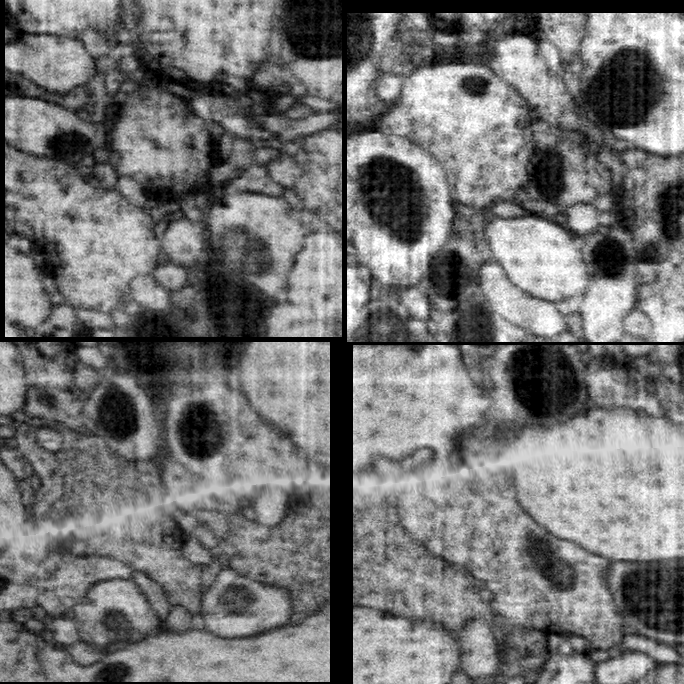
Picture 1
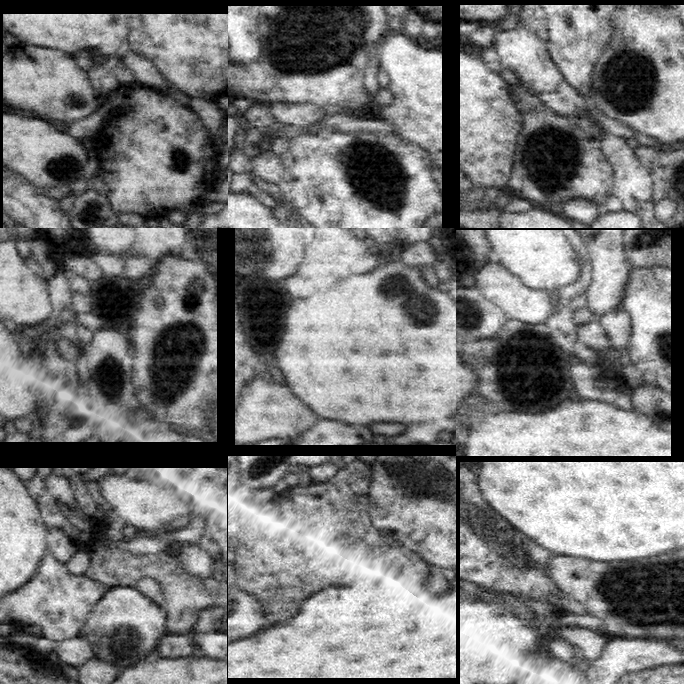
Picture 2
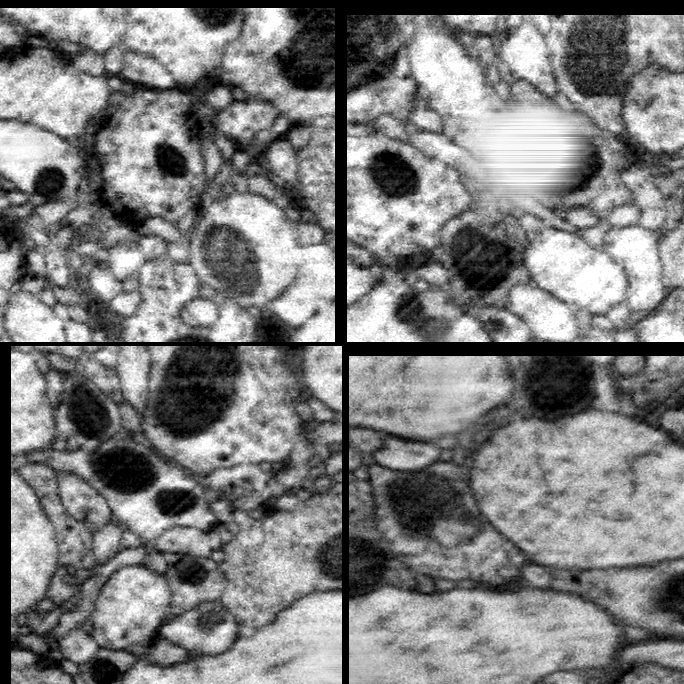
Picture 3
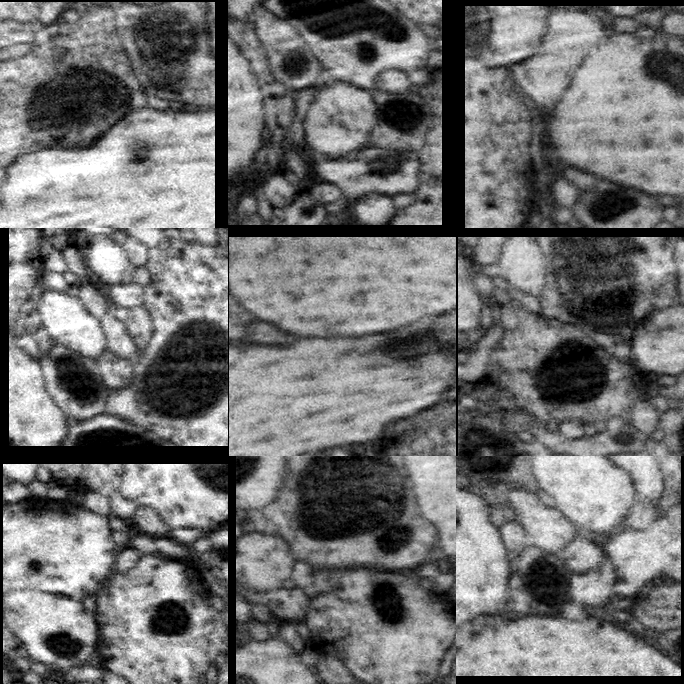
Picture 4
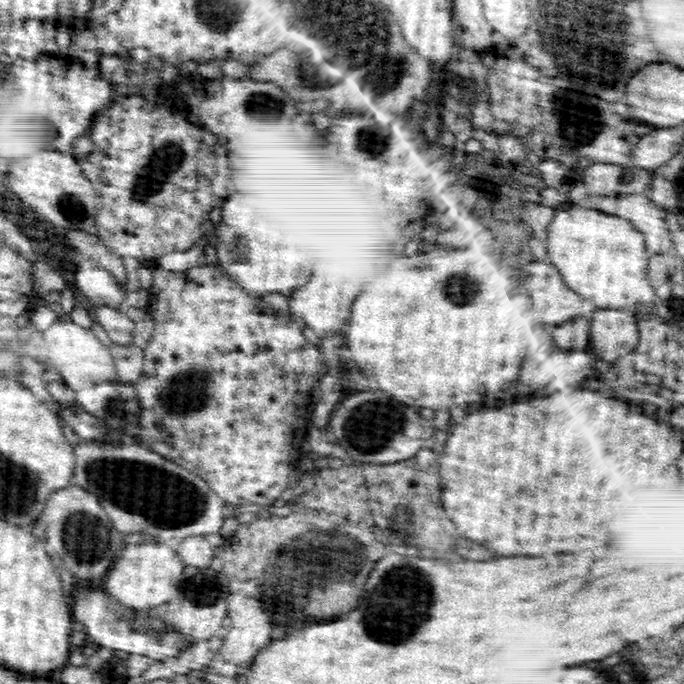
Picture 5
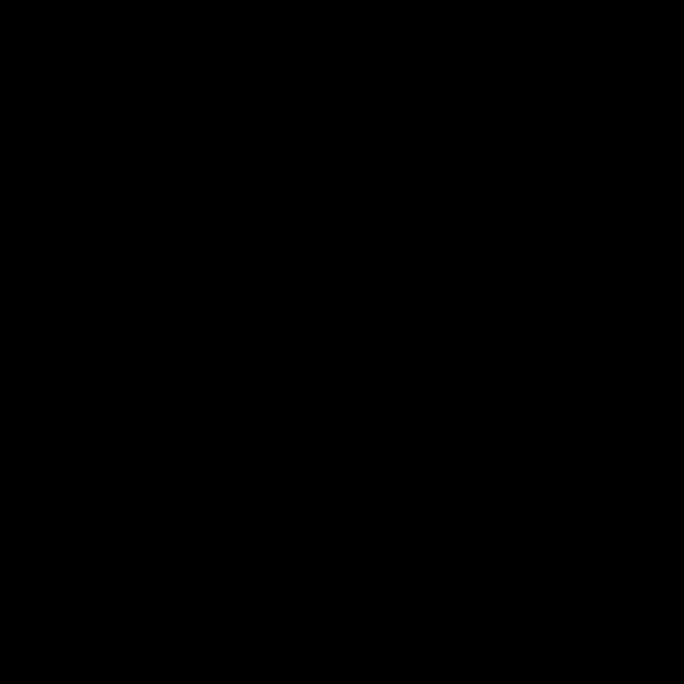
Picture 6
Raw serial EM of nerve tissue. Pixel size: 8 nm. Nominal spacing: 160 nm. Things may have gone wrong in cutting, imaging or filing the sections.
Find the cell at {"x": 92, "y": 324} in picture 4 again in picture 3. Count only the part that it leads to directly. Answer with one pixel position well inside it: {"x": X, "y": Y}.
{"x": 31, "y": 324}

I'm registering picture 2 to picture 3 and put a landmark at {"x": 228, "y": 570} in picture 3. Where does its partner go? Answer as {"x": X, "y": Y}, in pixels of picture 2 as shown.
{"x": 222, "y": 581}

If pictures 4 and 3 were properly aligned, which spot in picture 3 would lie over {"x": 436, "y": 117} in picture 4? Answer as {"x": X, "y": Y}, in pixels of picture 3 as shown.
{"x": 232, "y": 580}

